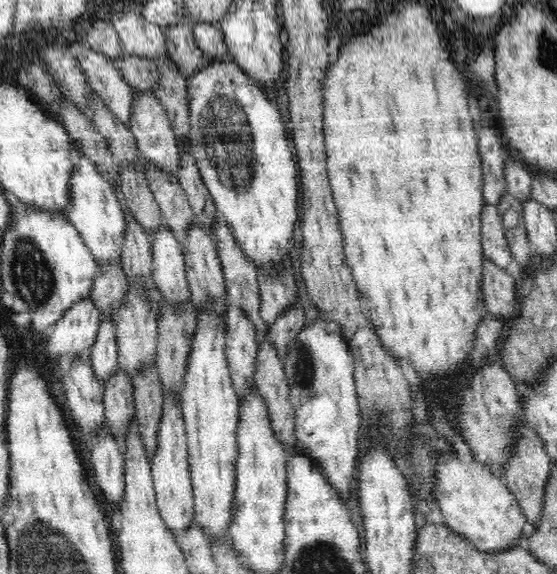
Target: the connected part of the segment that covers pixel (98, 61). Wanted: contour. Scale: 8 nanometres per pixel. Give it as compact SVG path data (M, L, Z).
M71 43L69 52L80 62L80 68L92 90L116 118L130 128L133 88L124 80L115 61L89 46Z

